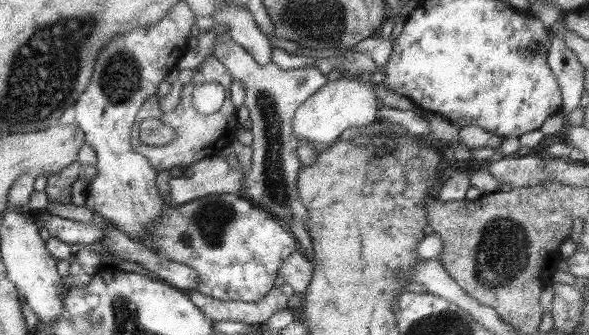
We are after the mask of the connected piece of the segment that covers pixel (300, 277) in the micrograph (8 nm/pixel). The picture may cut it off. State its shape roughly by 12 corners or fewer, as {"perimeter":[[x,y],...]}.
{"perimeter":[[301,250],[289,253],[276,275],[303,293],[313,263]]}

